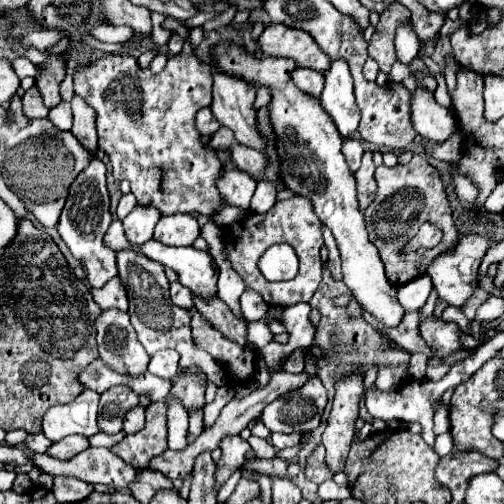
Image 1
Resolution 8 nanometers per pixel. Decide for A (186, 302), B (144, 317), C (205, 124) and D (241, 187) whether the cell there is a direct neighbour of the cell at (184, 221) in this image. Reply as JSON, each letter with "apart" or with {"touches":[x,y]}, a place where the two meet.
{"A":"apart","B":"apart","C":"apart","D":"apart"}

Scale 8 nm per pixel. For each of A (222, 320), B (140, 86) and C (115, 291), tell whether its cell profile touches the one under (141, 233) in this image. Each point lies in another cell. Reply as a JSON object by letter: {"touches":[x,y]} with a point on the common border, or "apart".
{"A":"apart","B":{"touches":[152,207]},"C":"apart"}

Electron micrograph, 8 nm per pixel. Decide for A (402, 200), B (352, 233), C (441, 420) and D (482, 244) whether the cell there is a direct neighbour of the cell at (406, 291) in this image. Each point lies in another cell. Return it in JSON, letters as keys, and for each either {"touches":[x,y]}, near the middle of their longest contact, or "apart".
{"A":{"touches":[410,280]},"B":{"touches":[398,300]},"C":"apart","D":{"touches":[430,279]}}

